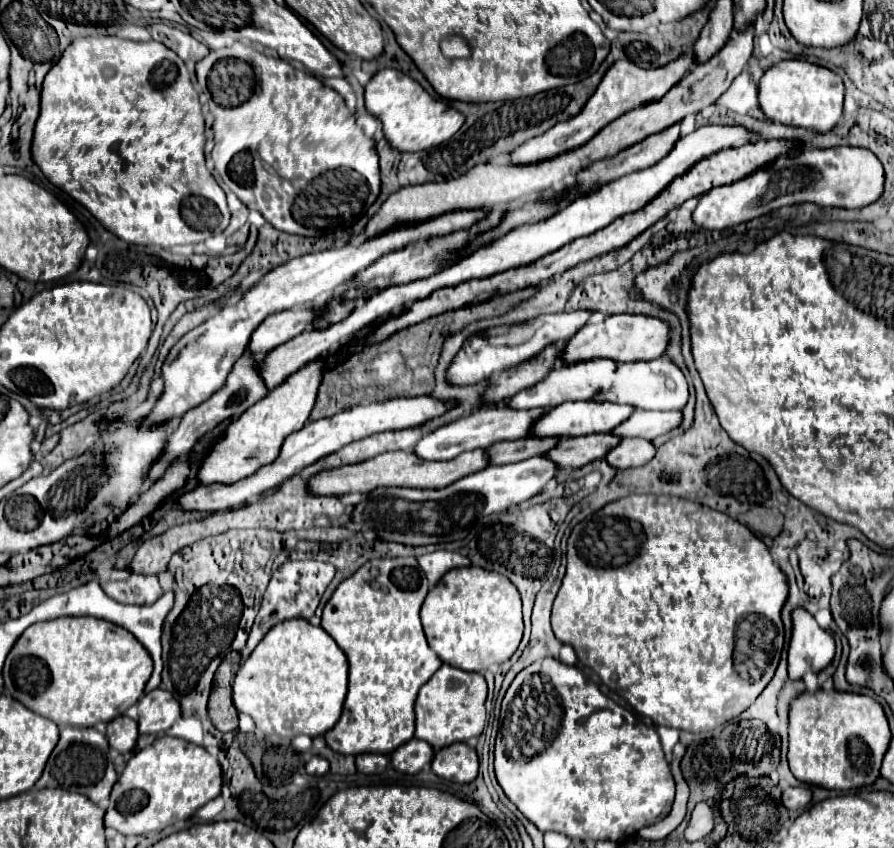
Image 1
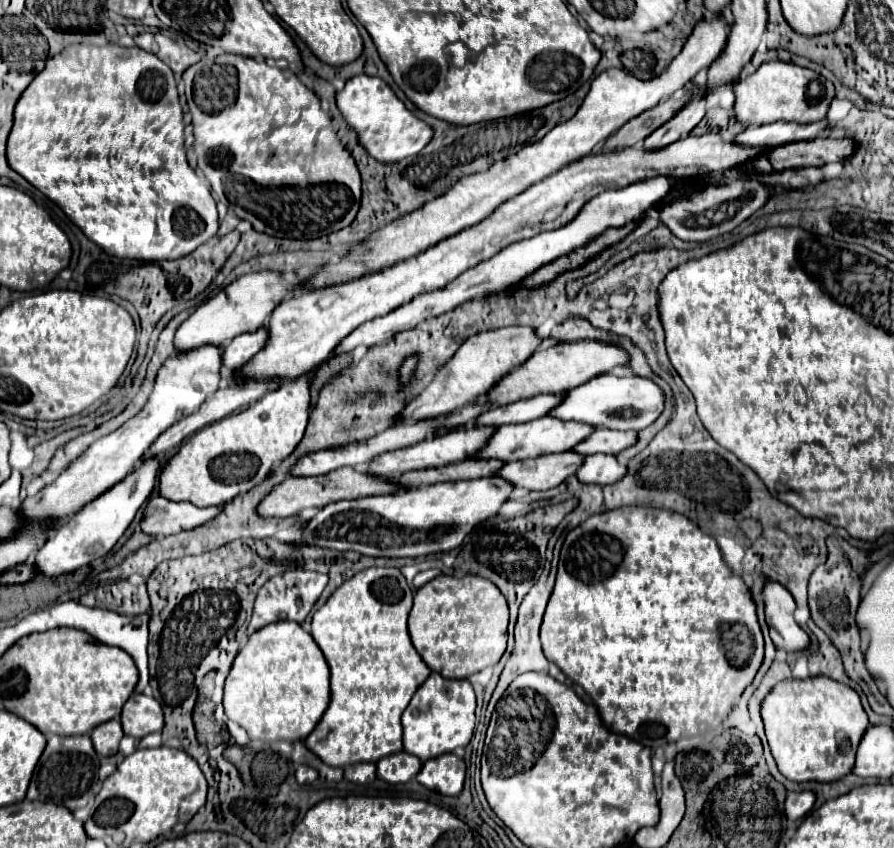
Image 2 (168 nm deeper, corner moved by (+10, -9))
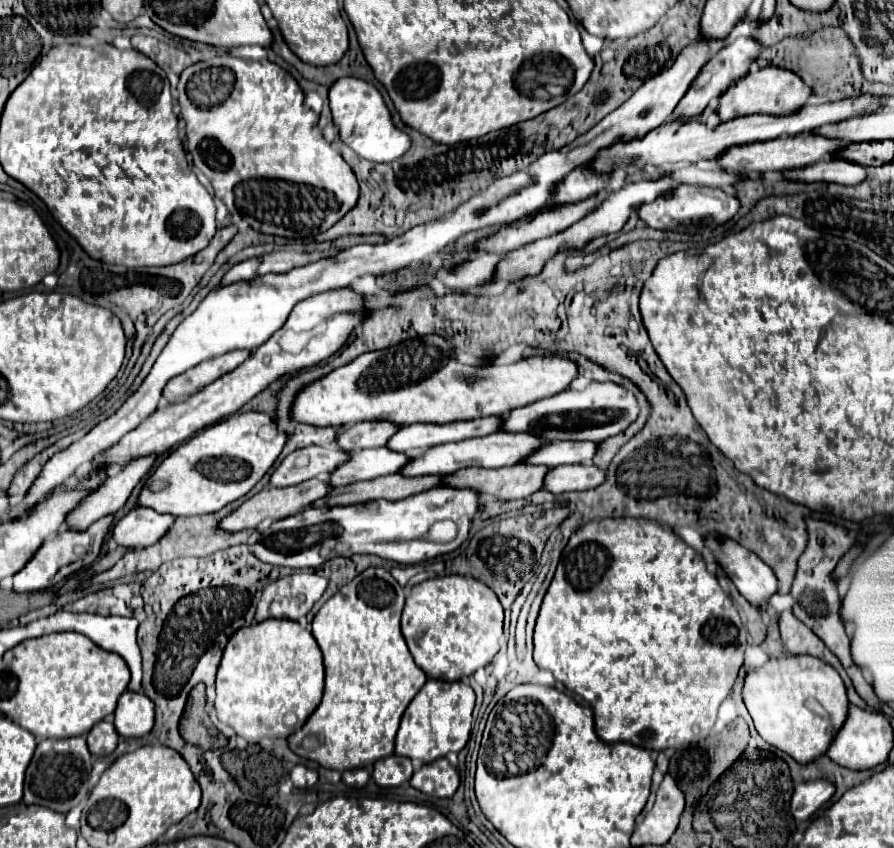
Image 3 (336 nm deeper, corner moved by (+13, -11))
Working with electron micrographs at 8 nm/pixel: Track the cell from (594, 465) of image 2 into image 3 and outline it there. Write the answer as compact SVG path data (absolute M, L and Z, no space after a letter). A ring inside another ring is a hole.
M562 465L554 467L544 477L544 489L554 495L566 491L588 491L598 487L606 473L594 465Z

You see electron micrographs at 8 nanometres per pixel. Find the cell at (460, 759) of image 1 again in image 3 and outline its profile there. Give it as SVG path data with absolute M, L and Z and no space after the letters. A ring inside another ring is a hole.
M442 757L422 765L422 769L412 775L410 785L432 797L452 797L460 785L460 777L456 767L452 767L448 759Z

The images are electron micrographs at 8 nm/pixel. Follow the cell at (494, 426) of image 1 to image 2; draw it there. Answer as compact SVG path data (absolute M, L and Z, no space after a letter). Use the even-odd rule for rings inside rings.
M469 425L451 433L443 433L437 437L429 437L427 441L421 441L413 447L405 447L405 449L397 449L391 453L383 453L381 457L373 459L369 471L377 473L377 475L389 475L389 477L401 477L407 471L415 471L415 469L429 469L429 467L439 467L439 465L451 465L455 461L465 461L469 457L473 457L475 453L479 453L489 437L493 437L495 427L487 427L487 425Z

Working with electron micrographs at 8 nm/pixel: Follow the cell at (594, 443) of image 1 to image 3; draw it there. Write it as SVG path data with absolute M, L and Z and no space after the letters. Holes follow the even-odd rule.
M516 463L514 467L500 469L462 469L450 475L442 475L442 485L474 489L480 495L494 495L502 501L522 499L542 489L542 475L548 467Z

